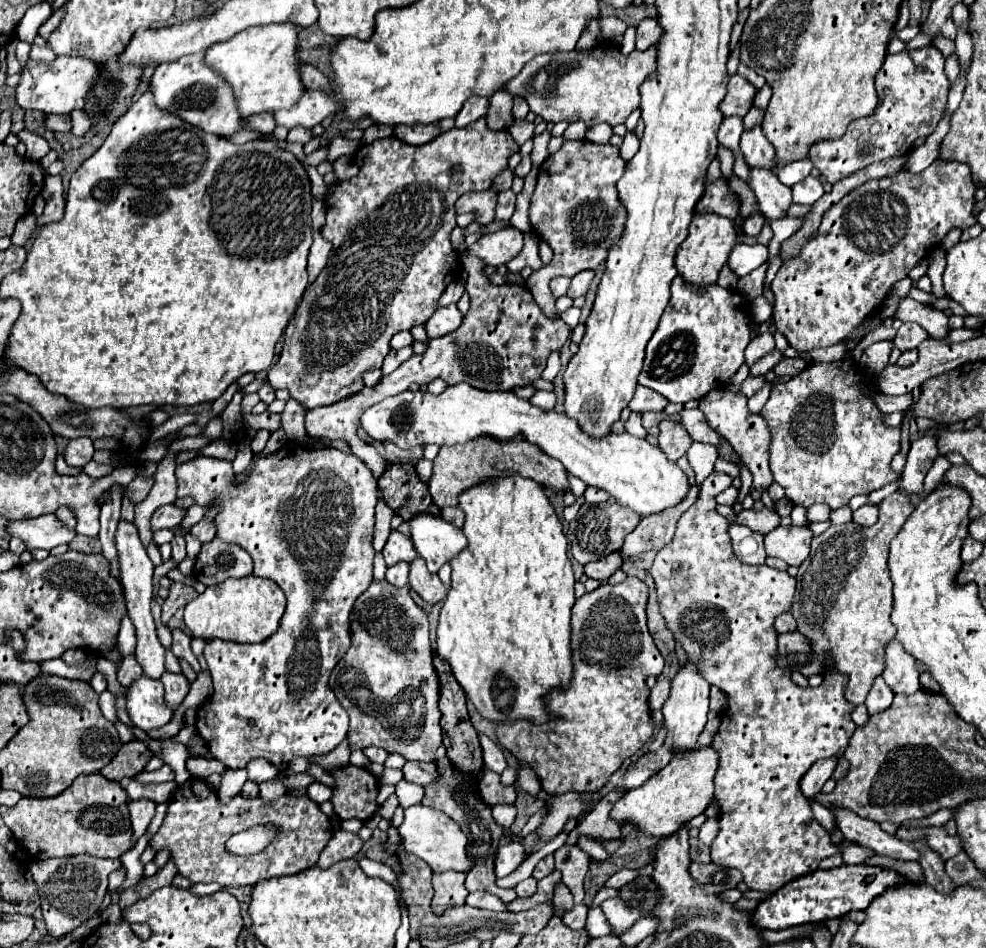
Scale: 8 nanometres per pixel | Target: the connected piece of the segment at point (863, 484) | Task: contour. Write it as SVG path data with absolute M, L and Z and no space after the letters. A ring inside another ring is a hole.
M843 361L811 363L787 383L779 383L771 389L771 395L761 411L761 417L767 421L771 431L769 463L775 483L785 489L785 497L791 503L803 507L825 503L831 509L839 509L847 505L851 497L867 495L869 491L879 489L899 477L891 471L889 463L899 453L901 429L887 427L883 423L885 413L879 411L871 397L875 393L875 379L857 365L849 367L849 371L843 371Z

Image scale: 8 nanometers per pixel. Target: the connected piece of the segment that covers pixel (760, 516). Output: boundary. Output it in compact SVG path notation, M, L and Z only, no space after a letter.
M763 507L761 511L753 511L753 509L743 509L737 513L735 519L739 525L747 525L749 529L765 535L769 531L773 531L779 525L779 515L767 507Z

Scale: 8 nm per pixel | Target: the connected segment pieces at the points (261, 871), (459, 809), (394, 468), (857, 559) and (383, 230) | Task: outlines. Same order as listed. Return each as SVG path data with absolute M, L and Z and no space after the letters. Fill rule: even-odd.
M191 777L191 779L187 779L187 783L183 783L175 789L175 793L167 805L167 815L165 815L159 831L151 839L151 847L155 853L167 849L171 853L171 859L177 865L177 871L183 877L187 877L191 883L219 883L221 887L243 887L243 885L257 883L257 879L293 875L293 873L299 873L303 869L313 867L317 863L323 847L331 839L331 835L333 835L333 829L331 829L329 817L307 795L293 797L293 795L285 793L277 801L263 803L263 799L259 795L257 797L243 797L241 793L237 793L229 803L223 805L219 799L219 791L213 785L209 785L203 779ZM259 823L277 823L281 827L281 835L267 847L267 851L261 851L259 855L245 857L233 855L225 849L225 843L231 835L235 835L237 831L245 831L245 827L253 827Z
M441 759L435 761L435 765L439 767L439 771L443 773L441 783L433 783L429 787L425 787L425 797L423 797L423 805L429 805L433 809L443 811L445 815L449 815L457 825L461 825L461 831L467 835L467 855L473 861L473 867L467 871L467 891L487 891L497 895L501 901L513 901L517 895L513 889L501 889L495 883L495 857L497 857L497 849L499 849L499 841L503 835L503 827L499 823L495 823L495 819L491 817L491 807L483 805L483 801L475 795L473 791L473 779L469 777L461 777L457 775L457 771L451 769L449 759Z
M389 463L385 473L379 477L379 491L385 503L405 521L421 511L439 515L439 509L433 507L431 495L427 487L419 481L415 467L411 463Z
M891 493L879 503L879 521L859 531L843 531L843 525L831 525L825 533L813 537L811 553L797 573L797 595L791 615L797 619L799 633L811 639L817 651L833 653L835 669L849 675L847 699L853 705L865 701L873 679L883 671L883 647L895 637L889 621L893 595L887 569L891 539L915 509L913 495Z
M481 117L477 119L475 123L471 123L469 127L463 127L463 129L449 129L445 133L441 133L439 137L435 137L433 141L425 143L425 145L407 145L407 143L401 143L399 139L393 139L393 137L387 137L387 139L377 139L373 141L371 145L361 145L359 151L355 153L353 161L355 165L359 167L359 175L343 181L325 201L327 205L327 223L325 227L321 229L321 235L323 239L331 241L333 243L333 249L331 249L331 255L329 255L329 261L325 265L325 269L319 273L319 277L307 287L293 319L289 321L287 329L285 329L285 337L283 337L283 351L279 355L279 361L269 369L269 383L273 389L287 389L291 393L291 397L295 401L299 401L303 407L307 409L313 409L313 407L321 407L321 405L329 405L329 403L335 403L337 399L343 399L343 397L349 397L353 393L357 393L361 387L363 387L363 379L361 375L369 369L381 369L381 363L385 359L385 355L389 353L389 341L395 333L399 331L405 331L405 329L411 329L413 325L423 325L435 311L435 303L437 299L441 297L441 293L445 291L445 287L451 283L451 281L459 281L459 275L461 275L461 263L457 259L457 253L453 251L451 243L449 243L449 235L455 227L455 201L463 195L463 193L469 193L469 191L485 191L491 187L493 179L507 169L507 161L513 153L519 151L519 143L513 141L513 137L509 135L509 131L491 131L487 127L487 119Z

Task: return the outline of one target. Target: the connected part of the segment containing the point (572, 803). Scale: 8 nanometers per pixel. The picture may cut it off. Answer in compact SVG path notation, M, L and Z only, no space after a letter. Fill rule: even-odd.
M565 793L561 797L549 797L549 803L551 803L551 811L547 813L545 821L537 829L545 841L551 841L557 833L561 833L569 817L579 817L585 809L579 799L579 793Z

